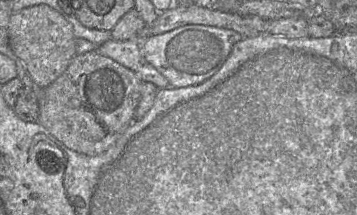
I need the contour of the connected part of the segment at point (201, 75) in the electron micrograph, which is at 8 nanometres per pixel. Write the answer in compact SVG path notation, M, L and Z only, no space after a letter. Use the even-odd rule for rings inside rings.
M186 25L177 29L146 36L141 51L146 61L175 88L196 85L212 77L225 63L234 45L243 37L230 29L205 25Z

